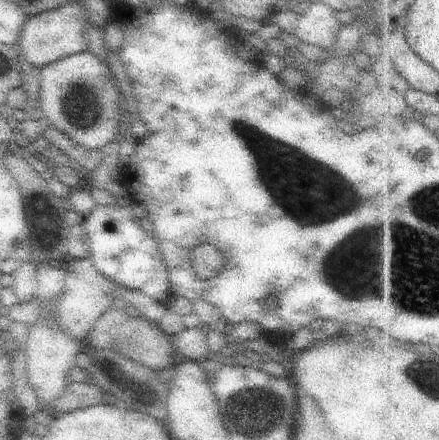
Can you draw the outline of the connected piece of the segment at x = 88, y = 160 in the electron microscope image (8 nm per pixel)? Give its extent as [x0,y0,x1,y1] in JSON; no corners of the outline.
[43,125,102,172]

